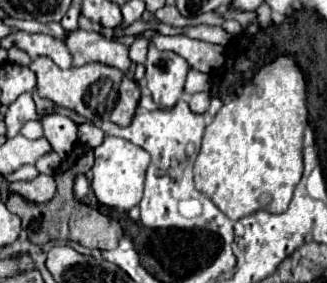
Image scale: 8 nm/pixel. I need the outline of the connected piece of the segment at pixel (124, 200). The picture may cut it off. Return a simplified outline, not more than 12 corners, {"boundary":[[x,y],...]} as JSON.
{"boundary":[[105,135],[91,189],[115,211],[139,205],[149,153]]}

